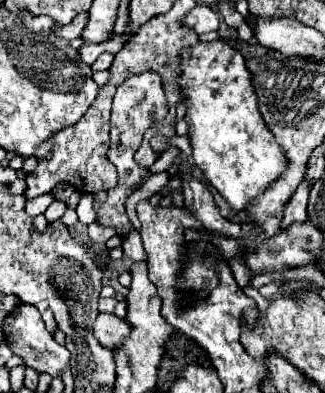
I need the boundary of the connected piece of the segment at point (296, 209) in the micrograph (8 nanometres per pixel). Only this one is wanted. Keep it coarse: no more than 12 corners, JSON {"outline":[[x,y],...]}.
{"outline":[[305,180],[285,206],[283,228],[307,220]]}

